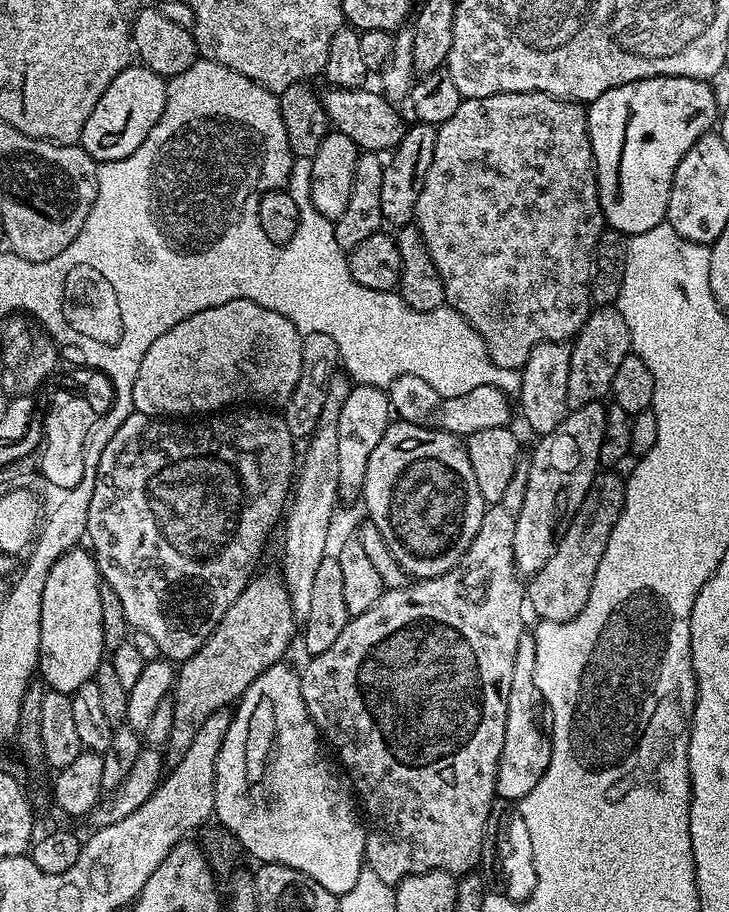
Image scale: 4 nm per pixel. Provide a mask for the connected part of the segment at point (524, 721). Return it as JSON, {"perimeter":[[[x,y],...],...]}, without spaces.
{"perimeter":[[[526,634],[518,638],[518,651],[514,654],[514,675],[510,681],[510,694],[506,698],[506,739],[502,742],[502,754],[498,758],[496,795],[501,801],[518,802],[538,786],[542,774],[546,774],[552,757],[549,737],[540,729],[536,715],[542,712],[542,697],[536,679],[534,666],[538,666],[536,637]]]}

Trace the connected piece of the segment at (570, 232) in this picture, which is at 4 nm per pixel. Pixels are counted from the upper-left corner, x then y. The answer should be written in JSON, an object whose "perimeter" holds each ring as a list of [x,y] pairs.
{"perimeter":[[[503,92],[502,94],[490,94],[486,98],[461,99],[458,110],[454,110],[454,115],[450,118],[446,118],[446,122],[439,124],[436,129],[434,162],[430,162],[430,170],[426,170],[426,182],[422,182],[422,194],[418,194],[418,206],[416,207],[414,223],[416,229],[422,234],[422,238],[426,242],[426,250],[430,250],[430,258],[442,278],[444,298],[447,307],[453,308],[458,314],[462,314],[462,318],[466,318],[466,322],[470,322],[470,326],[474,326],[474,330],[484,339],[484,345],[488,348],[490,358],[496,365],[500,368],[515,368],[519,370],[524,367],[526,358],[530,358],[530,350],[534,350],[534,346],[538,346],[542,342],[550,342],[551,340],[571,341],[576,333],[580,331],[580,327],[586,322],[589,312],[591,312],[594,307],[592,302],[592,257],[596,254],[596,243],[600,241],[600,235],[606,230],[604,211],[600,205],[600,199],[598,198],[596,163],[594,162],[594,154],[592,153],[592,146],[590,144],[588,113],[585,105],[575,100],[551,96],[545,92]]]}

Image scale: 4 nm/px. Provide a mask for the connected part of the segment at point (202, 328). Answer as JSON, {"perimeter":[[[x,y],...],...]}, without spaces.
{"perimeter":[[[231,300],[222,306],[214,306],[210,310],[202,310],[198,314],[190,314],[178,326],[166,330],[162,338],[154,341],[154,346],[146,350],[146,358],[142,358],[142,366],[138,366],[138,378],[134,378],[134,394],[132,395],[132,407],[137,412],[153,418],[192,418],[197,414],[216,414],[229,406],[244,406],[249,400],[252,406],[277,406],[283,405],[292,397],[294,386],[298,386],[298,378],[302,374],[302,337],[282,314],[274,314],[274,310],[266,310],[266,306],[258,306],[258,302],[249,300]]]}

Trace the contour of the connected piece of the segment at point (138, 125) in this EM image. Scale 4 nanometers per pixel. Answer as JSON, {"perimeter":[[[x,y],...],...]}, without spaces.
{"perimeter":[[[130,66],[106,86],[106,94],[98,98],[98,106],[86,118],[86,126],[82,126],[80,147],[97,162],[105,164],[126,158],[146,142],[146,134],[154,130],[158,118],[162,118],[162,110],[166,106],[168,85],[165,77],[154,74],[154,70],[143,66]]]}

